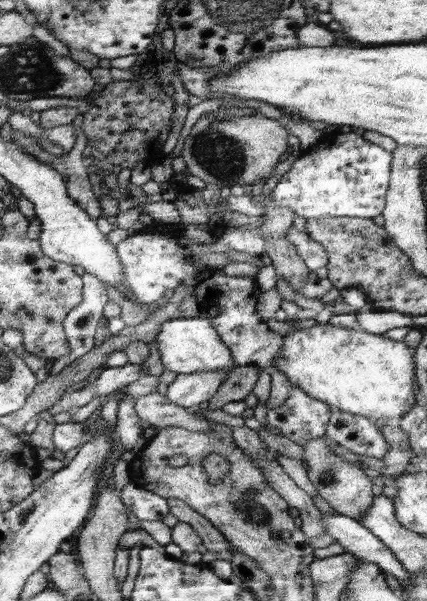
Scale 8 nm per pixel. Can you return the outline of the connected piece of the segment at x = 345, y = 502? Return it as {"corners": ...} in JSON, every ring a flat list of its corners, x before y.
{"corners":[[324,436,309,441,304,446,302,456,306,467,308,467,308,478,315,486,319,496,325,500,333,511,360,521,360,517,367,515,367,509,373,506,373,493,371,493,373,481,365,475,361,466,357,467,357,465,345,461,343,457,337,457,333,451,329,451,329,447,327,447,329,442,330,439]]}

